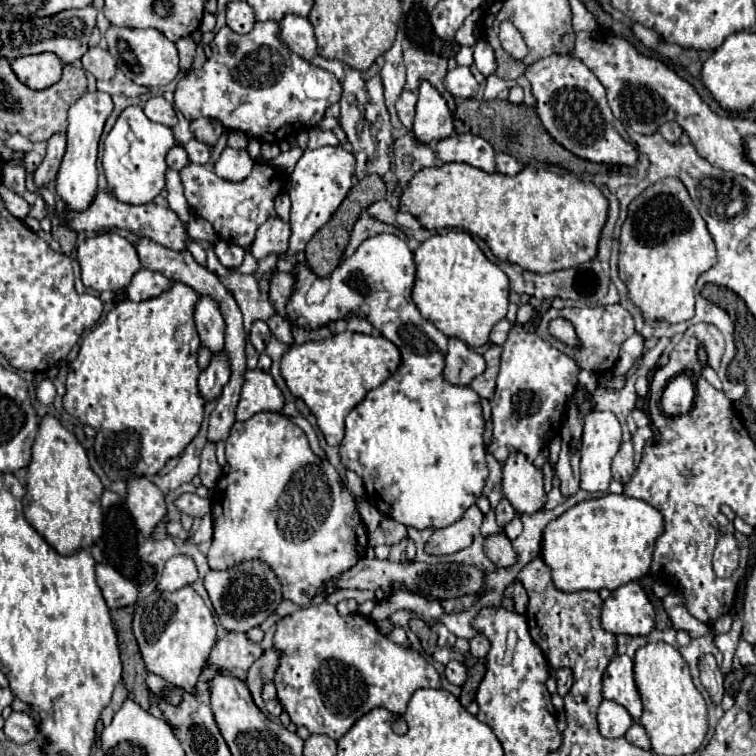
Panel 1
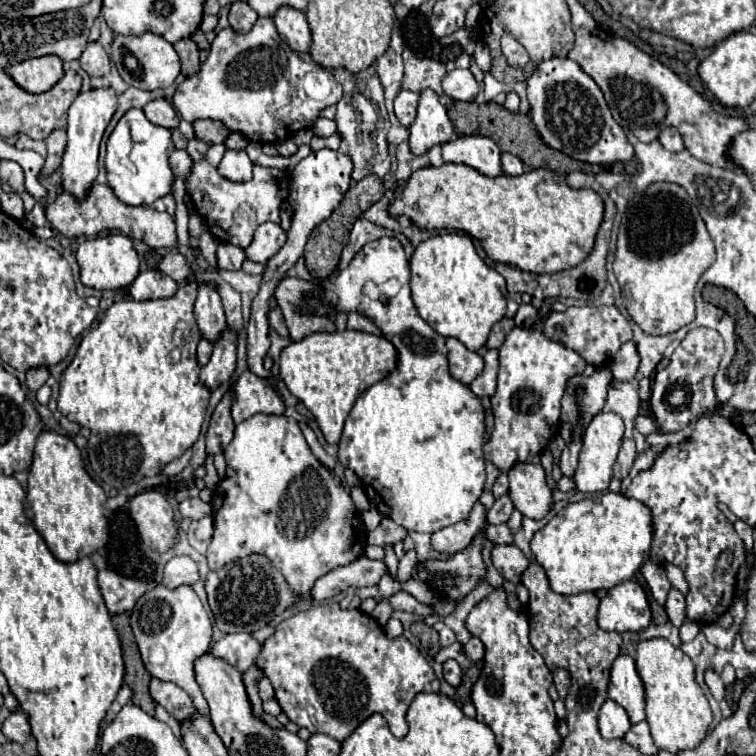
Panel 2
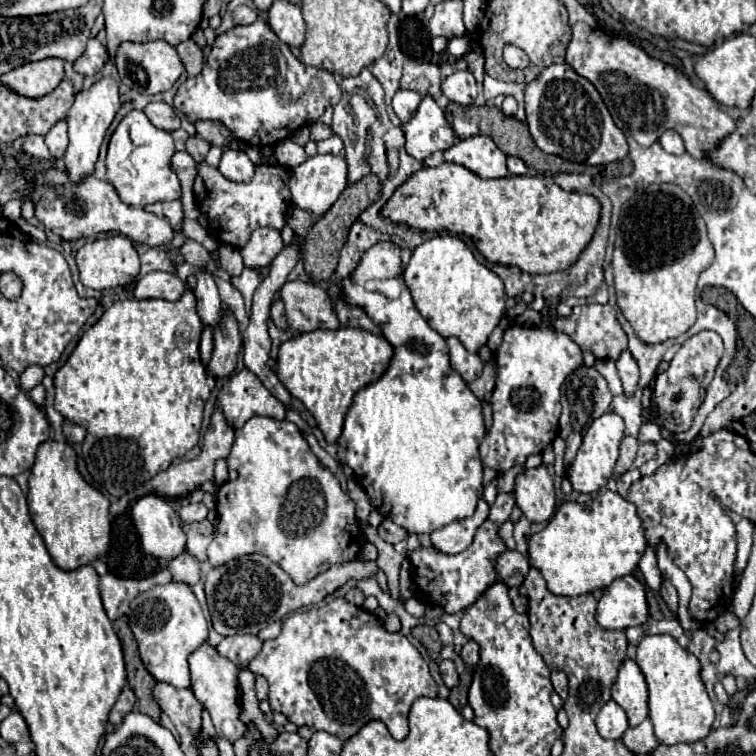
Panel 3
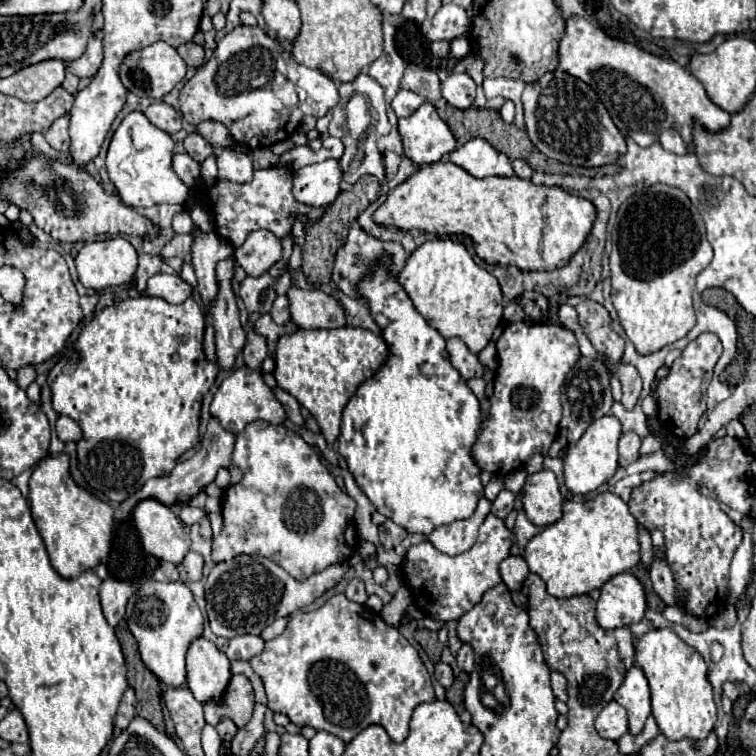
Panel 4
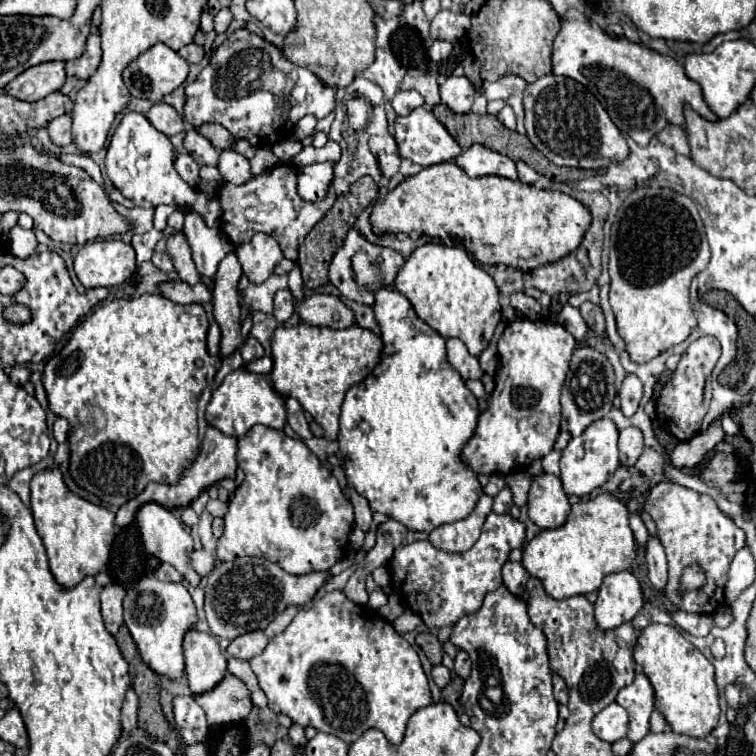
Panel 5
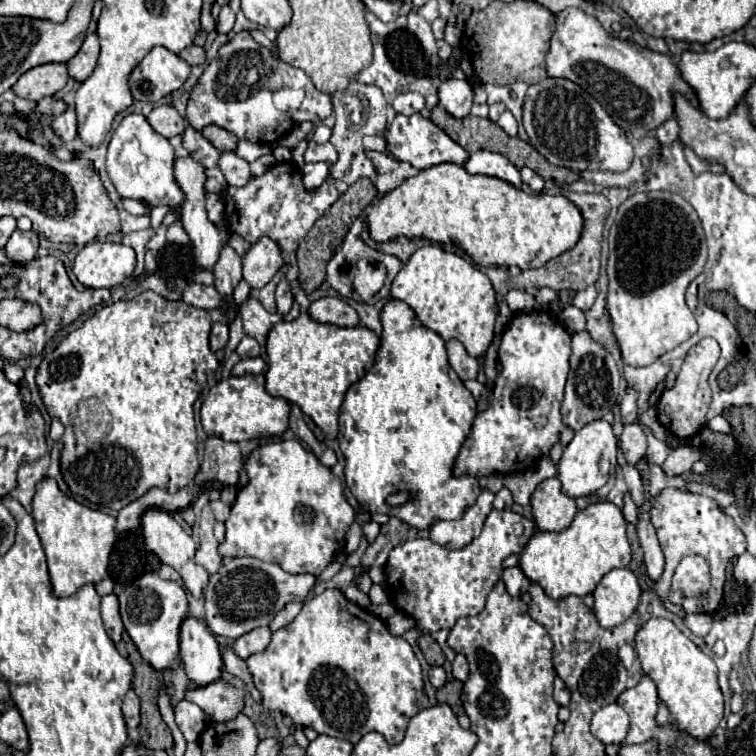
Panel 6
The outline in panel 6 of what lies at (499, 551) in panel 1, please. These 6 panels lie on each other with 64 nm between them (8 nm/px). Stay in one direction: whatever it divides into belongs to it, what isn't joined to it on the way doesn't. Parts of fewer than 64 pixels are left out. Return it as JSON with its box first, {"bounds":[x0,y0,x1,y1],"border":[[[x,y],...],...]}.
{"bounds":[502,566,530,596],"border":[[[518,566],[504,568],[502,582],[506,584],[510,596],[522,596],[528,590],[528,586],[530,586],[530,580],[524,576],[524,572]]]}

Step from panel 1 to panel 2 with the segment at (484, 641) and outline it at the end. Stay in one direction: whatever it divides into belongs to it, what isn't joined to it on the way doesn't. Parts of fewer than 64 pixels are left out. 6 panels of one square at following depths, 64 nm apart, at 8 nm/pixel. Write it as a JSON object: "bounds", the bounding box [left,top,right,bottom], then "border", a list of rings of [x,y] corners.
{"bounds":[464,636,484,662],"border":[[[472,636],[470,642],[464,646],[464,652],[466,652],[466,656],[468,656],[472,662],[482,660],[482,658],[484,658],[484,644],[482,644],[482,640],[476,638],[476,636]]]}

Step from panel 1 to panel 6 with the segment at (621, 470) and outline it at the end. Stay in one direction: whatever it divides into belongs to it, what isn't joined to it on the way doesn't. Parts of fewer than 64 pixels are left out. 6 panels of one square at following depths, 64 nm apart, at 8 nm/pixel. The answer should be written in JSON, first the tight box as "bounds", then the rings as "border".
{"bounds":[620,424,646,464],"border":[[[626,424],[620,436],[620,448],[628,464],[636,464],[646,454],[646,434],[638,424]]]}

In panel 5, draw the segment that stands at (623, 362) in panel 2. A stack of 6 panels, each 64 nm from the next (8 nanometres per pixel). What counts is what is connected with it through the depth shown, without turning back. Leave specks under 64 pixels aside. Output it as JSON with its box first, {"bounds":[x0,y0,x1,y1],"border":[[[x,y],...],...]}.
{"bounds":[620,374,642,416],"border":[[[626,374],[622,386],[620,386],[620,400],[622,400],[622,412],[626,416],[632,416],[638,410],[642,398],[642,382],[636,374]]]}

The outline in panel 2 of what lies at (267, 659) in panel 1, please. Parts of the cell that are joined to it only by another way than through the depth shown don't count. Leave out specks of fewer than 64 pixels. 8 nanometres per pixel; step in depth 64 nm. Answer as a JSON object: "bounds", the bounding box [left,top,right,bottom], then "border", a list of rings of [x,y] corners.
{"bounds":[244,666,264,716],"border":[[[252,666],[246,674],[244,674],[244,684],[246,684],[246,692],[248,692],[248,698],[252,700],[252,708],[256,712],[256,716],[262,716],[262,700],[258,696],[258,680],[264,678],[264,672],[262,668],[258,666]]]}

